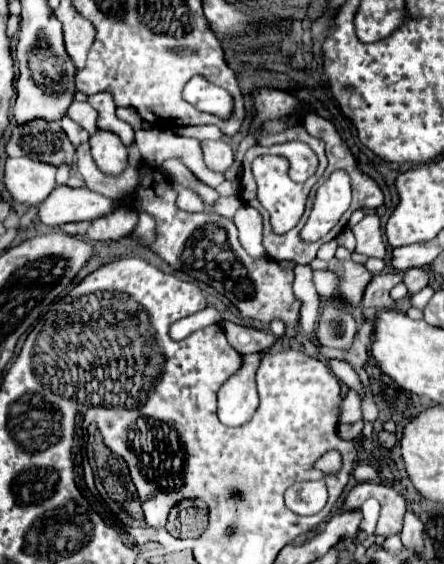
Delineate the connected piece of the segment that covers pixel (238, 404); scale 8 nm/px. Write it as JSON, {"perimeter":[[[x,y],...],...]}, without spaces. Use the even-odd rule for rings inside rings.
{"perimeter":[[[261,354],[245,356],[245,366],[219,390],[219,420],[227,426],[241,426],[257,410],[257,388],[255,388],[255,366]]]}

